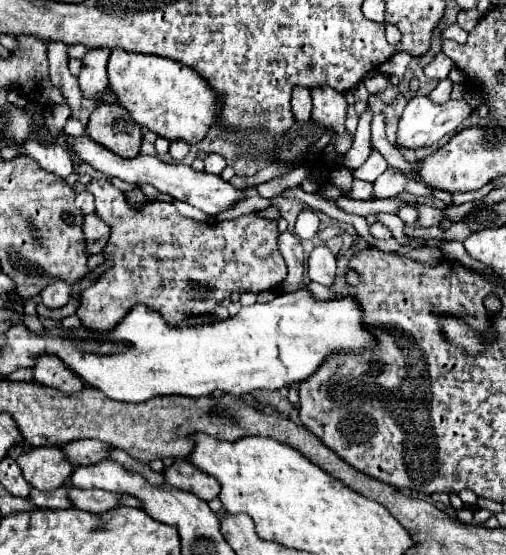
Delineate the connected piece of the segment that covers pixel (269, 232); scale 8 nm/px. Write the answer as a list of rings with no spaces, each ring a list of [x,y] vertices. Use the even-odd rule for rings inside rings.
[[[109,179],[91,181],[87,185],[87,191],[93,191],[95,195],[95,213],[111,225],[111,239],[105,247],[105,253],[107,259],[113,261],[113,267],[107,269],[99,277],[99,281],[87,287],[81,295],[77,317],[81,319],[81,325],[89,329],[105,331],[115,327],[123,319],[123,315],[137,303],[153,307],[161,313],[161,317],[165,317],[165,321],[169,321],[171,325],[179,325],[183,319],[201,315],[201,311],[207,311],[207,305],[215,307],[233,293],[261,293],[277,289],[287,277],[287,265],[277,247],[279,231],[275,221],[267,221],[249,213],[233,221],[201,223],[179,215],[173,203],[163,201],[149,201],[135,209],[129,207],[125,195],[117,187],[113,187]]]

